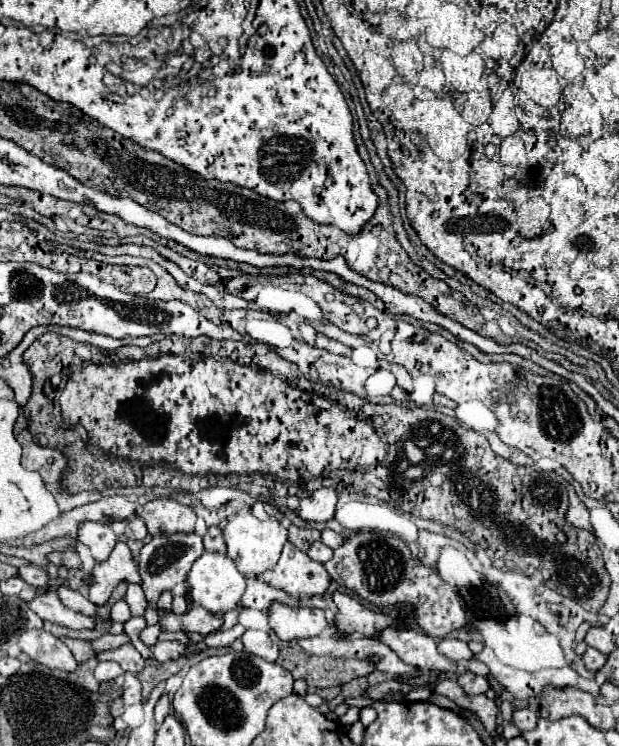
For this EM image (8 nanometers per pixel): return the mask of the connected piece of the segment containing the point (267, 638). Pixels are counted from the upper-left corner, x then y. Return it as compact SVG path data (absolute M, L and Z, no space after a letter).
M247 630L243 636L243 646L245 646L245 652L249 654L255 654L267 662L275 662L277 656L279 656L279 648L277 648L277 642L271 638L271 634L263 632L263 630Z

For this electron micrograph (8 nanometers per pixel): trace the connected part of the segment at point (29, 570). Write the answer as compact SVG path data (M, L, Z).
M25 564L25 566L21 566L21 568L19 568L19 578L23 578L23 580L25 580L29 586L33 586L33 588L43 588L43 586L47 586L47 582L49 582L47 572L41 570L41 568L35 566L35 564Z

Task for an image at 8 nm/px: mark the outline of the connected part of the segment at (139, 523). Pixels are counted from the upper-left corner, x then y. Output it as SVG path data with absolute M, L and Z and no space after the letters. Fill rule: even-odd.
M139 516L129 518L129 540L141 540L147 536L147 528L145 522Z

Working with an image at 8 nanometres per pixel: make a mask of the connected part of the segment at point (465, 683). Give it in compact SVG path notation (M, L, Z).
M463 672L463 674L459 674L459 680L457 680L459 684L461 684L461 688L467 692L467 694L485 694L487 690L489 690L489 682L487 682L487 678L483 678L483 676L477 676L477 674L473 674L473 672Z

